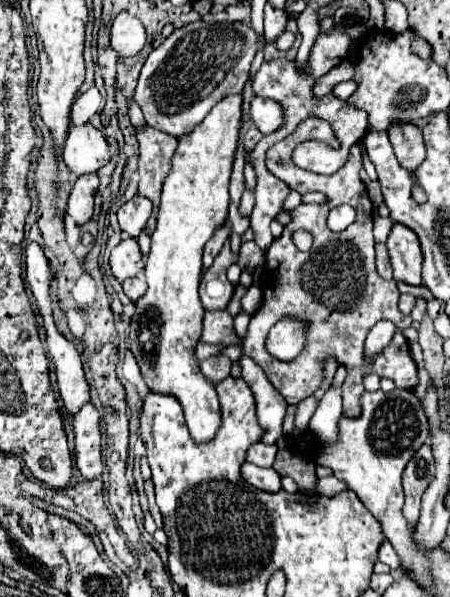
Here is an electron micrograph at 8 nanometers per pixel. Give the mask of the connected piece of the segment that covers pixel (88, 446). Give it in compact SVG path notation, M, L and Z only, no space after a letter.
M87 403L73 417L75 431L75 465L85 479L97 479L103 473L101 457L101 429L99 429L99 411L93 403Z

